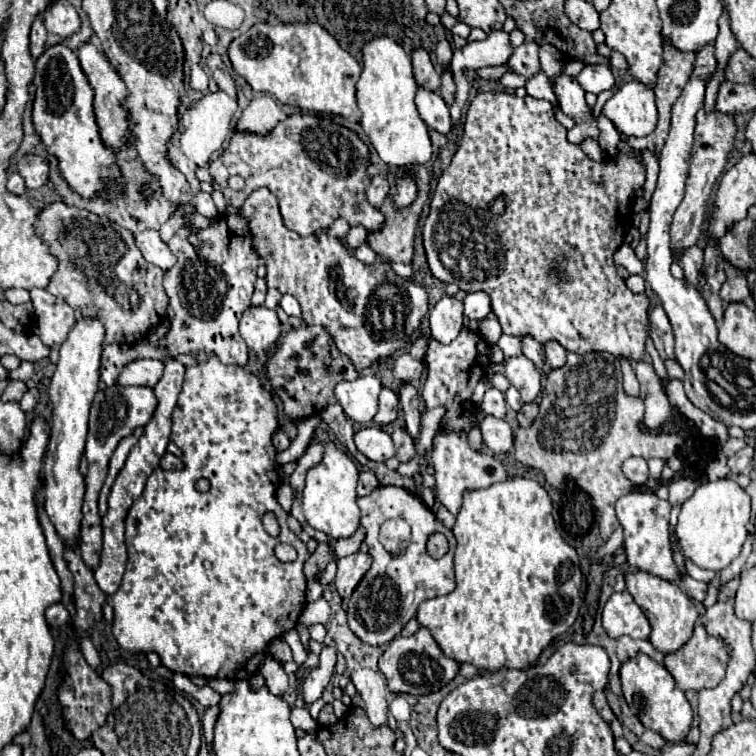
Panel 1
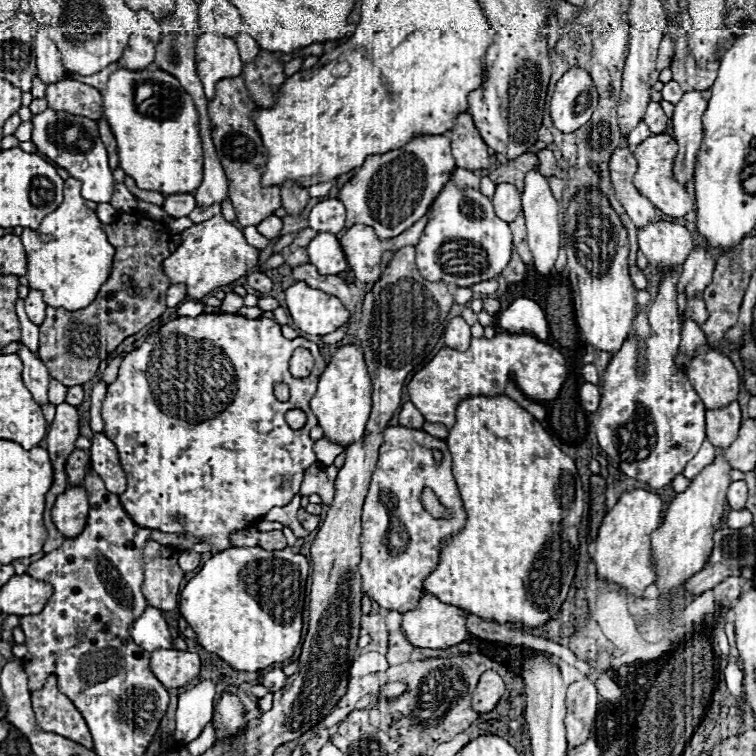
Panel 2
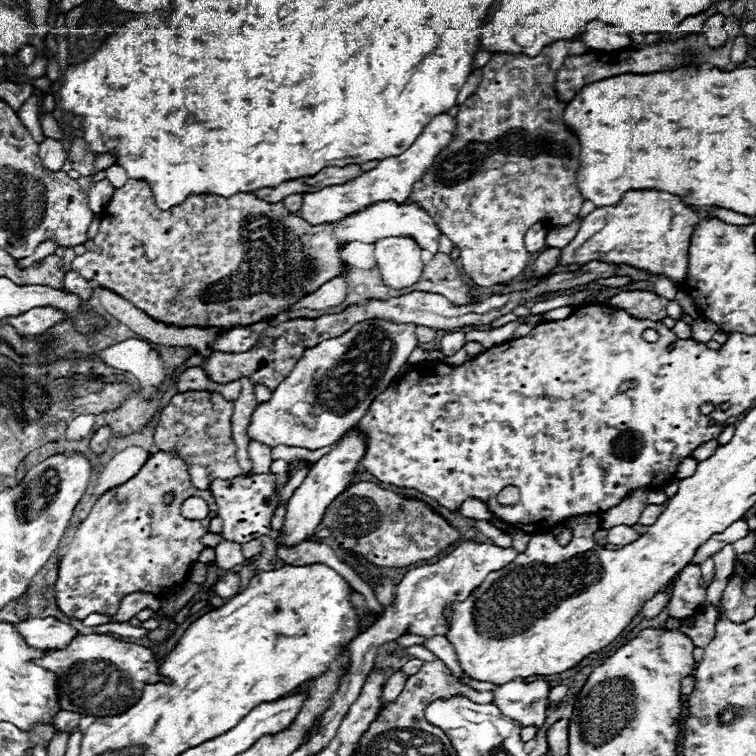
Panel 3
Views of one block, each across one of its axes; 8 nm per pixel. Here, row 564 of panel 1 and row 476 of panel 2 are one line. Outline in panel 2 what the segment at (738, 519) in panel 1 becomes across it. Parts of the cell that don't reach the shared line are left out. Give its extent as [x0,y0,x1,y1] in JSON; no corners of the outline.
[652,456,730,604]

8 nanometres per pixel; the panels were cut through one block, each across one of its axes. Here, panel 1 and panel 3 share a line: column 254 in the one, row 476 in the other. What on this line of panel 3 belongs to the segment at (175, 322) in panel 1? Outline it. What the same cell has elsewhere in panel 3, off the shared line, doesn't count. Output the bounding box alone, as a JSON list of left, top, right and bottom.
[210,474,286,542]

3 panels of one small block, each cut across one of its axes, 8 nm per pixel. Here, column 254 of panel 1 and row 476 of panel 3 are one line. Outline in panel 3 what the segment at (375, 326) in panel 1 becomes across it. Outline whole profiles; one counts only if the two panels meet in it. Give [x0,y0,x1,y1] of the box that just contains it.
[154,392,248,490]

